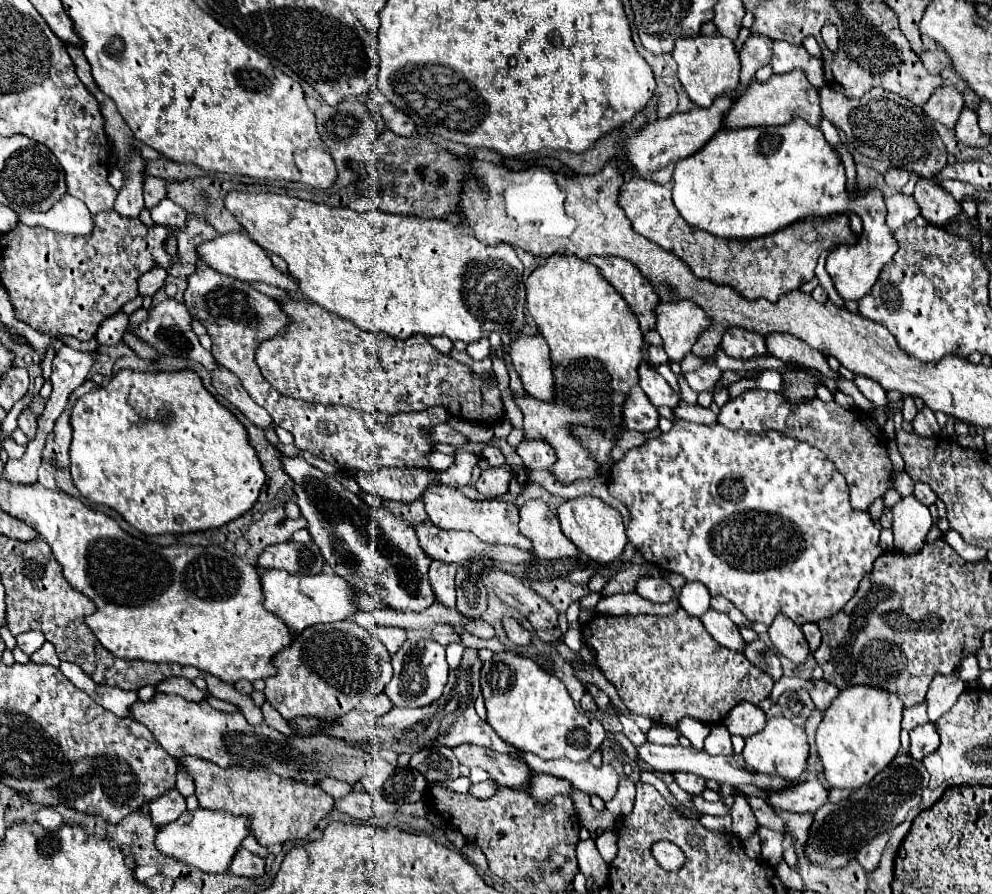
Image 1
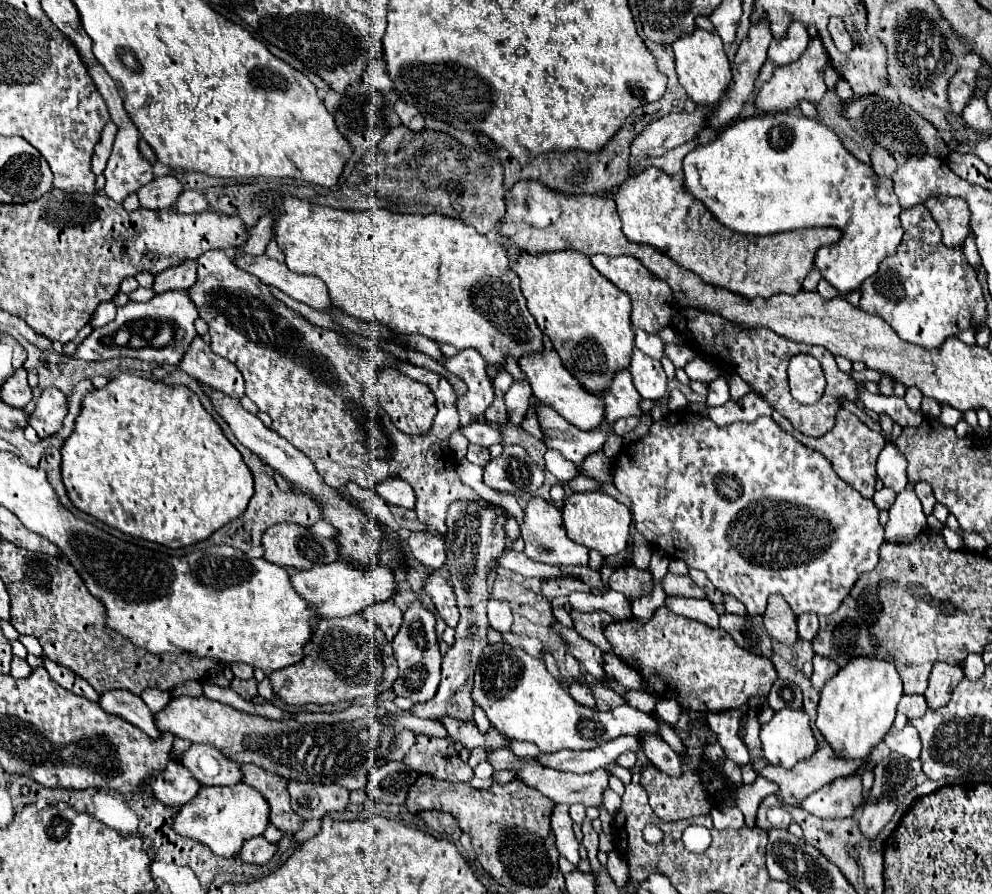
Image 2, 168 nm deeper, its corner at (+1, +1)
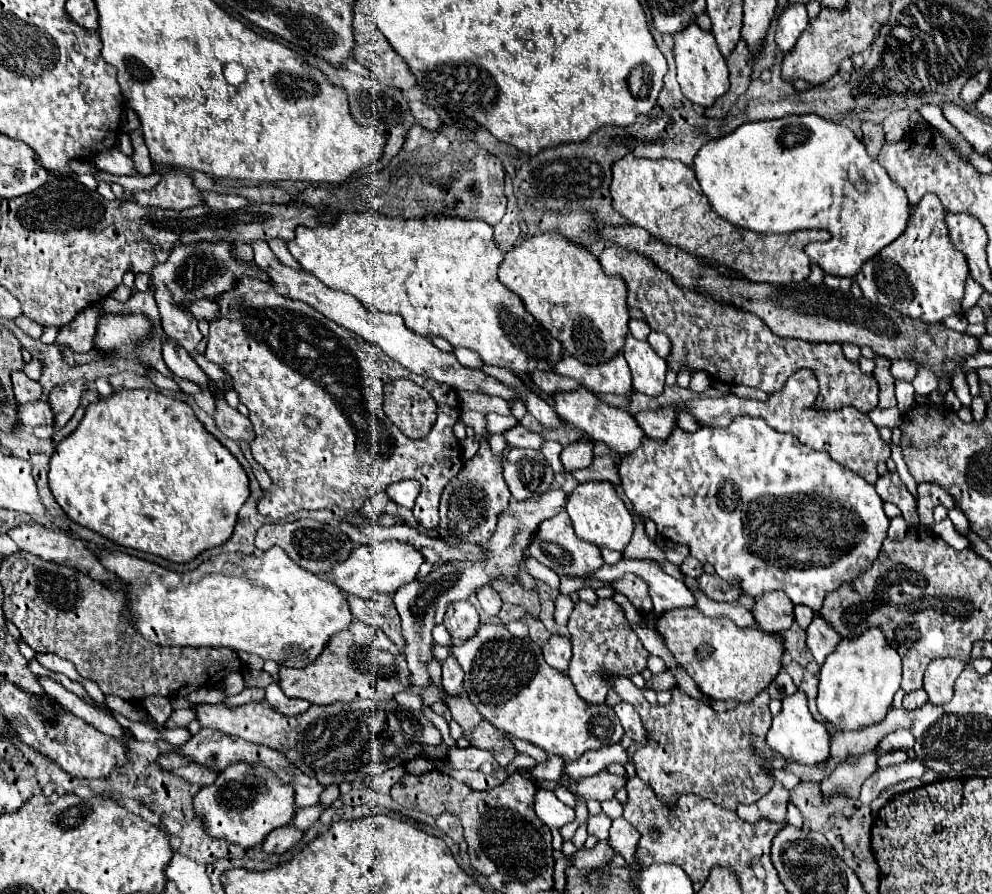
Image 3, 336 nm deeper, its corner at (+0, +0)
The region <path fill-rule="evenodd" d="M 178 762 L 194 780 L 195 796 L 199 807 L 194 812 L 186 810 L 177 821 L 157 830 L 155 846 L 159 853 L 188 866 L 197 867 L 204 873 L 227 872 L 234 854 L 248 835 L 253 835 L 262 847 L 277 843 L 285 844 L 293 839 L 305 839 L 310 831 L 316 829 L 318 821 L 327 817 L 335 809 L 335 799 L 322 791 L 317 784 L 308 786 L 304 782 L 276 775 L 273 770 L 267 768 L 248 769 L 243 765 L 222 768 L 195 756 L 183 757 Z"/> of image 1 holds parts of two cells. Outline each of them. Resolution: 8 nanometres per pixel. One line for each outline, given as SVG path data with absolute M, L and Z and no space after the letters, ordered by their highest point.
M195 756L183 757L178 762L194 780L195 796L199 806L214 811L225 811L231 815L248 819L250 835L253 835L262 847L277 843L285 844L285 842L293 839L305 839L310 831L316 829L318 821L327 817L335 809L335 799L322 791L317 784L308 786L304 782L297 782L294 779L276 775L273 770L267 768L248 769L243 765L222 768L215 763L204 761L204 759Z
M199 806L194 812L186 810L177 821L157 830L155 846L159 853L180 863L197 867L204 873L220 874L228 871L234 854L248 835L250 835L248 819Z

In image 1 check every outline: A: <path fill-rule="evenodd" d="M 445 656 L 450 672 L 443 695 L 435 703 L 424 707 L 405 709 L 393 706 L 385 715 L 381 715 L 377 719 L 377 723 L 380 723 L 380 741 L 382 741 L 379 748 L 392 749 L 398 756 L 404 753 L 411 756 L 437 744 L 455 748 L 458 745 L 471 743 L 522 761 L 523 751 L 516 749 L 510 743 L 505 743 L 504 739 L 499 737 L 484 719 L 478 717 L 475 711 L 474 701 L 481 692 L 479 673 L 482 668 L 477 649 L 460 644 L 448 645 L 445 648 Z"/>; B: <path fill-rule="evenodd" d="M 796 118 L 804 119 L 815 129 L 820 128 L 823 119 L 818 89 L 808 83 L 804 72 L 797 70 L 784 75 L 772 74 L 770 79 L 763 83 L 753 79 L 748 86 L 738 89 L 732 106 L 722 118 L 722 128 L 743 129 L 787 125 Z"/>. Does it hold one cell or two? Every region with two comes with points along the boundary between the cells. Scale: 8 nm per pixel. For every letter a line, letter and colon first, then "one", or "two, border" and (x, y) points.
A: two, border (465, 647), (459, 666), (450, 670)
B: one

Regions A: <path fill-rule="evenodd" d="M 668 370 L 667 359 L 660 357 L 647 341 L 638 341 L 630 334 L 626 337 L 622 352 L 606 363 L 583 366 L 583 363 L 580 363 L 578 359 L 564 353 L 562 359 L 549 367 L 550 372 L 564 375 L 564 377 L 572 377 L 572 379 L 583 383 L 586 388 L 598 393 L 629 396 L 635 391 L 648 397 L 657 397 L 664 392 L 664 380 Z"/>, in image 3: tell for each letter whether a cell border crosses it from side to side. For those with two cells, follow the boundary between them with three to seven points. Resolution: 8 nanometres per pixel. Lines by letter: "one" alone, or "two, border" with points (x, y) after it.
A: two, border (621, 353), (628, 365), (631, 384), (634, 390)

